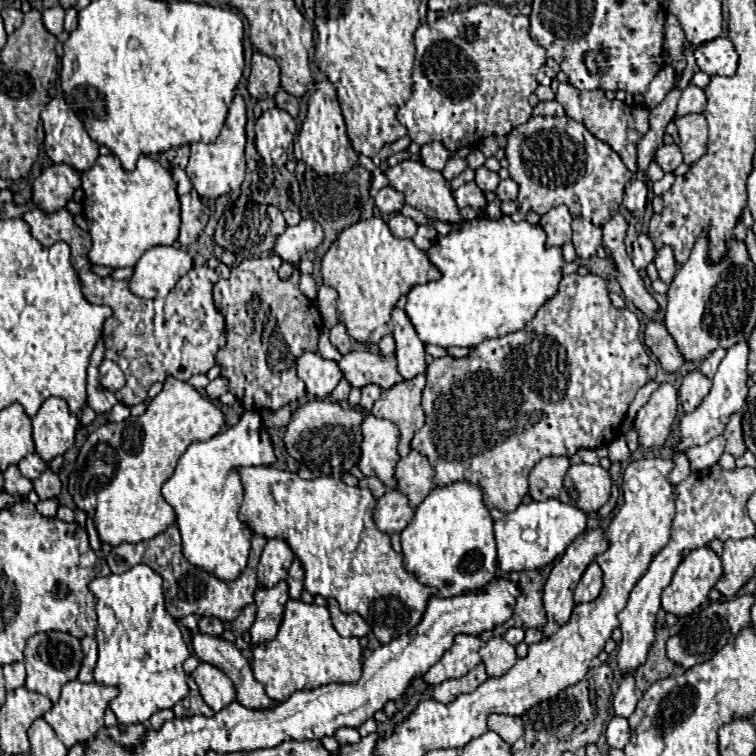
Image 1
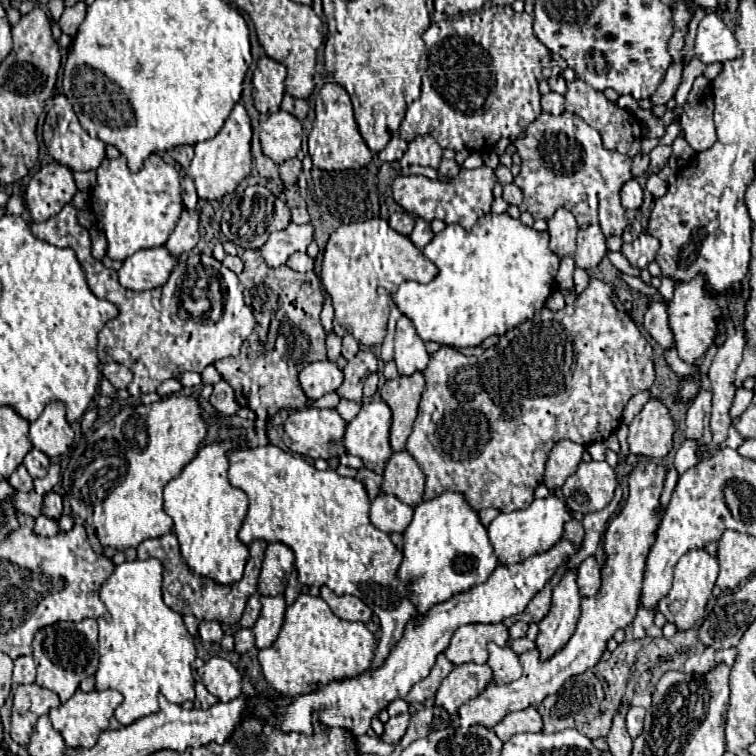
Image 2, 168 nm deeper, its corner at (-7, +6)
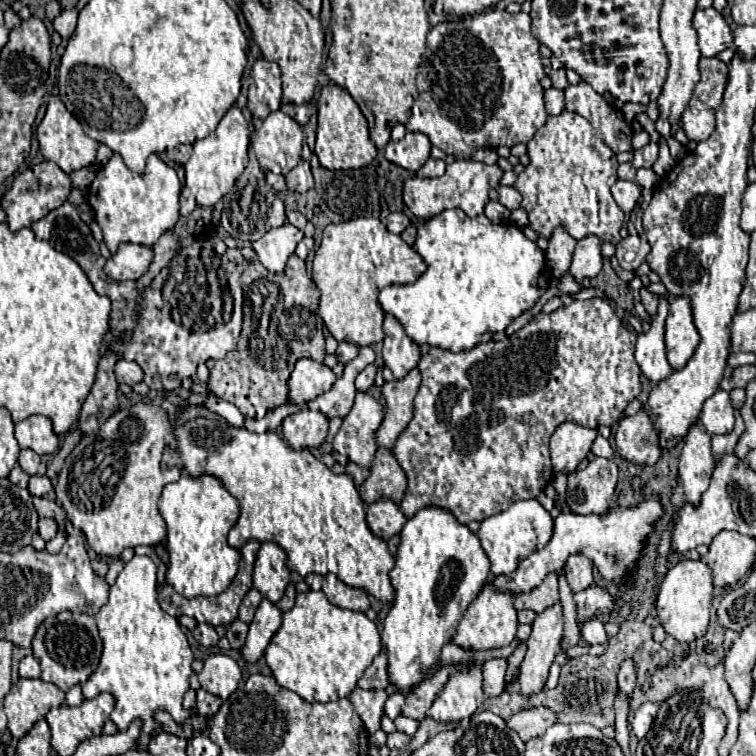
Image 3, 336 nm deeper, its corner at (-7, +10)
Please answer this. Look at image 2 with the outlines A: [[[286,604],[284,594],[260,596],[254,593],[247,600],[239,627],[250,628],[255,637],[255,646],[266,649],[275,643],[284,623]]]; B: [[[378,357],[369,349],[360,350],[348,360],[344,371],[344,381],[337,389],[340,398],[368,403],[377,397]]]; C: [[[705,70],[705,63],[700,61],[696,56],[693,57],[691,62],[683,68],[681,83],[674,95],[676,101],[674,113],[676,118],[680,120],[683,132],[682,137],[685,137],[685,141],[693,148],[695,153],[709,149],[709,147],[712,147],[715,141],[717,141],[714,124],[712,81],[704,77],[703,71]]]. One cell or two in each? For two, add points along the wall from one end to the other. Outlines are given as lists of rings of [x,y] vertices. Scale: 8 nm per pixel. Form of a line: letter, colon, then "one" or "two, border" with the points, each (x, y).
A: two, border (260, 596), (260, 612), (252, 628)
B: two, border (375, 372), (372, 372), (363, 381), (361, 389), (362, 401)
C: two, border (702, 75), (693, 81), (682, 105), (679, 118)

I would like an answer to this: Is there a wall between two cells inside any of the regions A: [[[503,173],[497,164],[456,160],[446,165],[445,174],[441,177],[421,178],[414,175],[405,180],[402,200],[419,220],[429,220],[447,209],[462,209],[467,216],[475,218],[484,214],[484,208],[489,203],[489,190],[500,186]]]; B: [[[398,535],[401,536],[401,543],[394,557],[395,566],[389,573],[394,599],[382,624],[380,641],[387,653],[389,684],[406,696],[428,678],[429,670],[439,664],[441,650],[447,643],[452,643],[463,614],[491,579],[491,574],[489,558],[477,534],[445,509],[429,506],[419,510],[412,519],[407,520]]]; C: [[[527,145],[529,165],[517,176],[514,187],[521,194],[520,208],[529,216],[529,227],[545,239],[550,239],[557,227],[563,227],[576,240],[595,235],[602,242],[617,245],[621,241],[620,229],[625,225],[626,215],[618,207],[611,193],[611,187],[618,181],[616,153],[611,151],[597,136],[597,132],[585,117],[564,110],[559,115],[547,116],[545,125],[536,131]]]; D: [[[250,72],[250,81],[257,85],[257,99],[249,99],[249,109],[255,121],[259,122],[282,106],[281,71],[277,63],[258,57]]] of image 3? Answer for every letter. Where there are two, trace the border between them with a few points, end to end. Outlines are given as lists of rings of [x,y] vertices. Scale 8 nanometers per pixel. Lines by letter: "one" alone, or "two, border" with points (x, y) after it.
A: one
B: one
C: one
D: one

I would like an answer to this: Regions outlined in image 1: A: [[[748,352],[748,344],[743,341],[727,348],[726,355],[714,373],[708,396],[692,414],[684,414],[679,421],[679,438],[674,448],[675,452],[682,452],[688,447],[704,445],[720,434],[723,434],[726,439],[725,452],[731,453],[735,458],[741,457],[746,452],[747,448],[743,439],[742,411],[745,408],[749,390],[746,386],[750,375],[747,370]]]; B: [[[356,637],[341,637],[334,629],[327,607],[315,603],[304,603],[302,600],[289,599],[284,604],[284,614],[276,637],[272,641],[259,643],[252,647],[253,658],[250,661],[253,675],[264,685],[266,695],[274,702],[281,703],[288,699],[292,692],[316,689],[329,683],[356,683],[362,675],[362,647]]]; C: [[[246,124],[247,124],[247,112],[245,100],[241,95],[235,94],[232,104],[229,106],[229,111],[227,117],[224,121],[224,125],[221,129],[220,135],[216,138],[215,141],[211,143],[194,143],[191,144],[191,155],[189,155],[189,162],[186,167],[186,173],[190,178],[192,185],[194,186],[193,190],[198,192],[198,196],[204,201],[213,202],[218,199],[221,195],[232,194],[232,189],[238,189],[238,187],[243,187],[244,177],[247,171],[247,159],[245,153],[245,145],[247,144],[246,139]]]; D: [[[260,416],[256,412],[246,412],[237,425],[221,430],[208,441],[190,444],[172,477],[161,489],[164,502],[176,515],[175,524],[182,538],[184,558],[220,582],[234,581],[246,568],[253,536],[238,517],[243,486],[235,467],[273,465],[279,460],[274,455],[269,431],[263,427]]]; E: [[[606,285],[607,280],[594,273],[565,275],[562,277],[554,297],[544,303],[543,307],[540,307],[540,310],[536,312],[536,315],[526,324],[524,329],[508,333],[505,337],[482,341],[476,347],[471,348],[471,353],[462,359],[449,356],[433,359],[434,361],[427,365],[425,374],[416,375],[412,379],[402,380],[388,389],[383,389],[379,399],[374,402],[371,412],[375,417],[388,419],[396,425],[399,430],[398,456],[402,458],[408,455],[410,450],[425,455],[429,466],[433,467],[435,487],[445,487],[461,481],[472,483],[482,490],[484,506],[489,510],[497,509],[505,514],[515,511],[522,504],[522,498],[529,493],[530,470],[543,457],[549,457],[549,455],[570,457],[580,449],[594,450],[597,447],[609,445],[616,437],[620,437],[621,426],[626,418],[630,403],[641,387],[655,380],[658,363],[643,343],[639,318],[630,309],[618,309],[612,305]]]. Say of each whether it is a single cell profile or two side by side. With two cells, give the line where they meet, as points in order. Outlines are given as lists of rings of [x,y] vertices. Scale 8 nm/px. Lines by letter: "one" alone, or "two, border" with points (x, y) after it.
A: two, border (741, 411), (736, 411), (727, 420), (723, 433)
B: one
C: one
D: one
E: two, border (425, 374), (425, 384), (420, 395), (424, 419), (411, 438), (411, 449)

